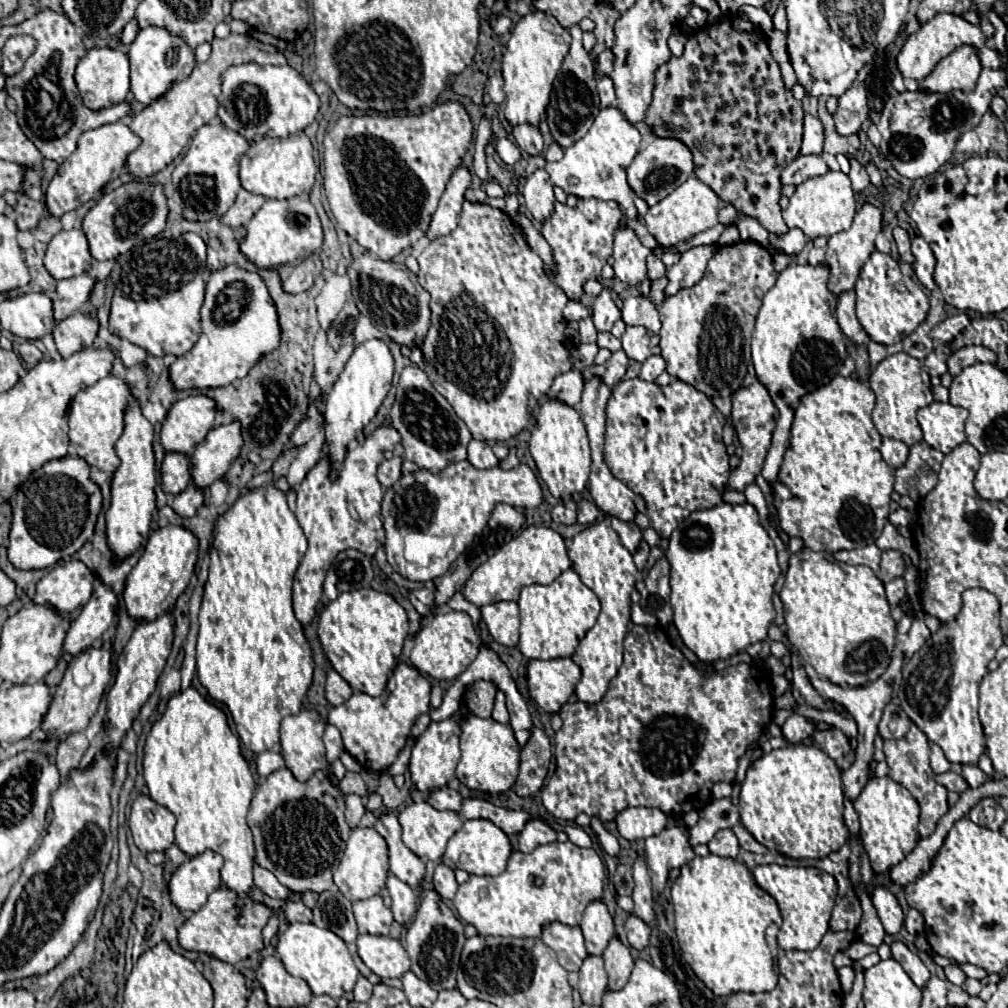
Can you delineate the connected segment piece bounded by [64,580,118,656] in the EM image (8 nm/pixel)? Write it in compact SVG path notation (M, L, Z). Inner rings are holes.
M102 580L94 582L94 592L88 604L82 608L76 620L68 630L64 640L64 652L76 656L80 650L86 650L98 640L112 624L118 612L118 596L116 592L102 584Z

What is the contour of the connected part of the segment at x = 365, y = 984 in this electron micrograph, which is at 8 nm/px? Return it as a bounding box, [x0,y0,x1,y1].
[354,976,372,1002]

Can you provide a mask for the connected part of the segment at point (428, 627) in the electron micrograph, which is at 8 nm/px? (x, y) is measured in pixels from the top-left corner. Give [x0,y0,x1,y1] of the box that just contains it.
[410,612,482,680]

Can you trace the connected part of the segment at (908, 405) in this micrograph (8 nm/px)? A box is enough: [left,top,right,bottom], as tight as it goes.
[870,352,933,446]

